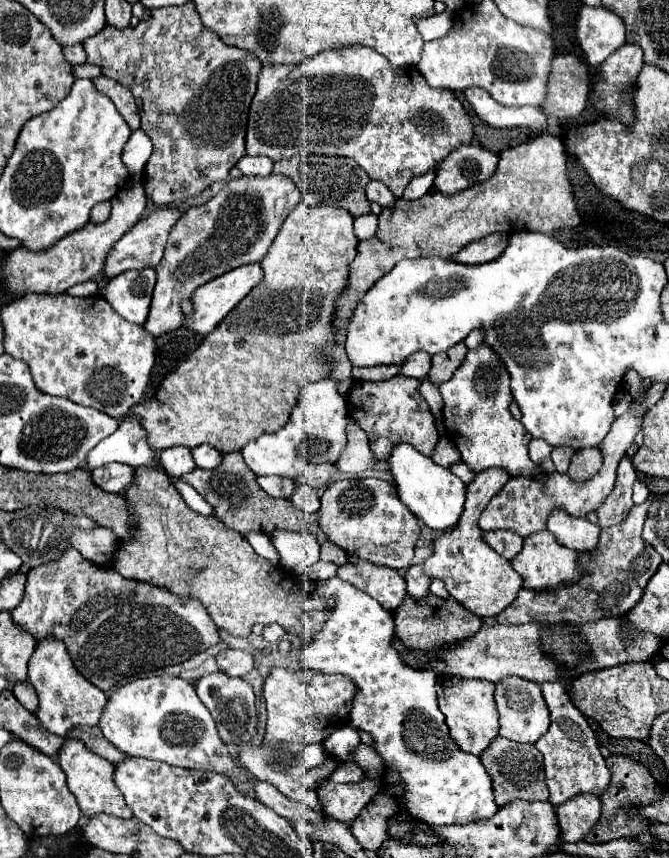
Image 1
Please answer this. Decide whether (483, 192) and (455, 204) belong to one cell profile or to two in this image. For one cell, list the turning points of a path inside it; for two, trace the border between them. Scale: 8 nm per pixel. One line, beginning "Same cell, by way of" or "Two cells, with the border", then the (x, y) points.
Same cell, by way of (469, 194)

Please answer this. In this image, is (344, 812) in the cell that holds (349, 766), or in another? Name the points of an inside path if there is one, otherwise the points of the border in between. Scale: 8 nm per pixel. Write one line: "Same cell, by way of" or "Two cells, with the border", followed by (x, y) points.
Two cells, with the border (329, 778), (334, 783), (337, 784), (358, 783), (358, 781), (361, 781), (365, 776)

